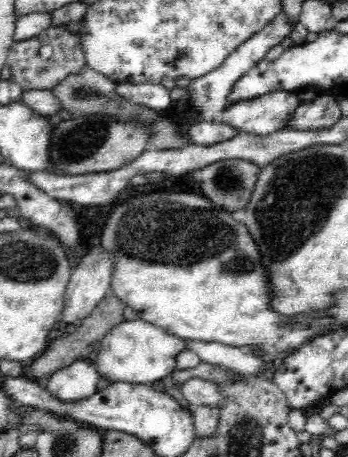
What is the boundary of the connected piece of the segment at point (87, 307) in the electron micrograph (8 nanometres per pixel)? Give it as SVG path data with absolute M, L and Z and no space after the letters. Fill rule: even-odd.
M95 247L81 258L80 264L72 269L66 287L64 308L60 317L60 321L65 327L75 322L81 323L95 309L96 305L104 298L105 291L109 289L111 275L113 275L111 254L105 252L103 248Z

